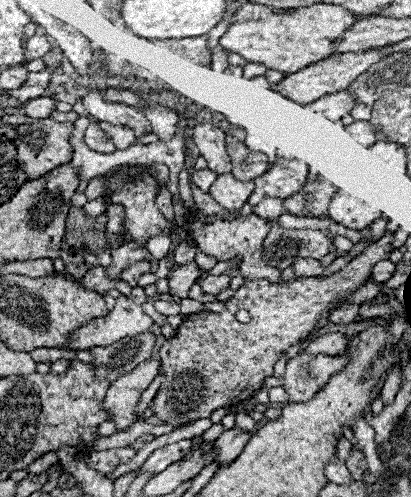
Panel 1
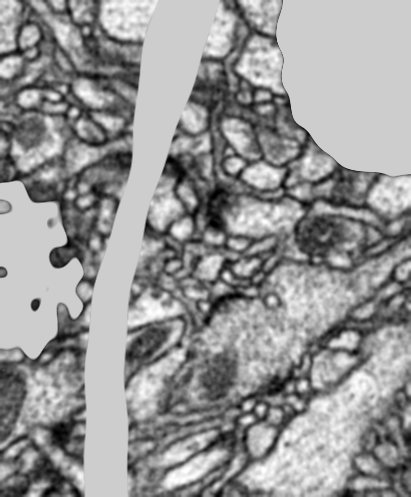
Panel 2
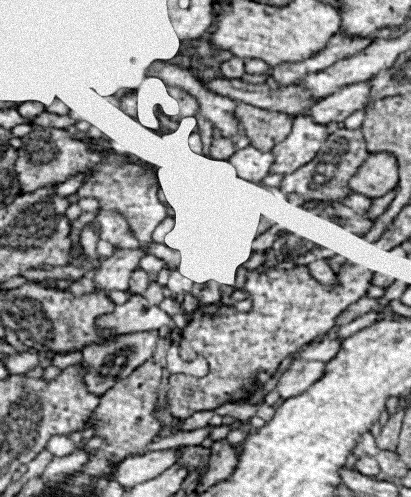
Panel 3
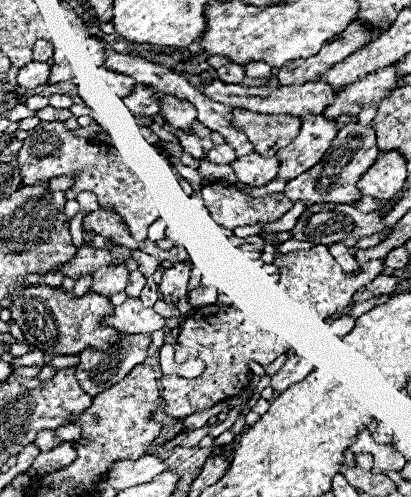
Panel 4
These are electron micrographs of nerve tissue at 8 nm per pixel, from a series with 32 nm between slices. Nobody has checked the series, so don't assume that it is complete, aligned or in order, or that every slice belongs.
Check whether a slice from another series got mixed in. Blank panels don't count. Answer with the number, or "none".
none

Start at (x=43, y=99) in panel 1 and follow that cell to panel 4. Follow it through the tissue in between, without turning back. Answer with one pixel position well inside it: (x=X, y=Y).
(x=36, y=103)

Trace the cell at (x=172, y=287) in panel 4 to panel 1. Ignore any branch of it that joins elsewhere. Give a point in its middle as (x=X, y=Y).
(x=186, y=276)

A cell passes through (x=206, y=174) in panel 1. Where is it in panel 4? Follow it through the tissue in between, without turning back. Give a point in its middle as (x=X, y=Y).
(x=223, y=155)

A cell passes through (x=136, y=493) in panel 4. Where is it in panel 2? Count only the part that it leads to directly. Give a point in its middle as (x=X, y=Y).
(x=182, y=475)

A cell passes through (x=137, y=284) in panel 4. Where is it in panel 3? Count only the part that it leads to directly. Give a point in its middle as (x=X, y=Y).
(x=140, y=281)

